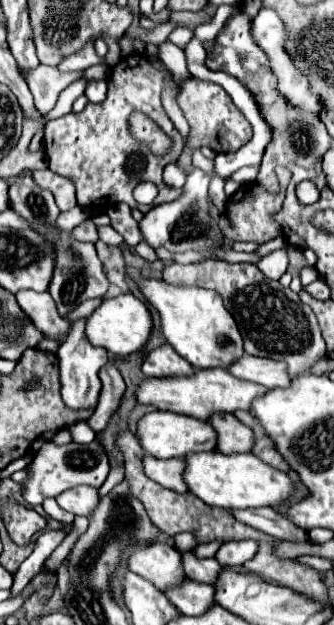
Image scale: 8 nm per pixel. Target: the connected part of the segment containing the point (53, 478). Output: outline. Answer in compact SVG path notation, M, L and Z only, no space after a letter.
M94 440L90 444L64 444L56 446L54 442L44 442L42 448L34 454L32 462L28 464L30 478L24 482L24 500L28 504L42 504L46 498L54 498L62 494L64 490L76 488L76 486L96 486L100 488L110 472L108 456L100 440Z

